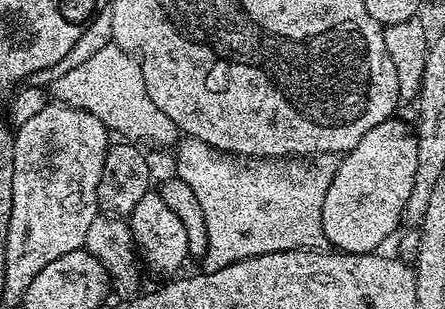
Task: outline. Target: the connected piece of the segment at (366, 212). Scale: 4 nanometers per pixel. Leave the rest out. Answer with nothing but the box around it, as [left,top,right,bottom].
[322,116,419,254]

